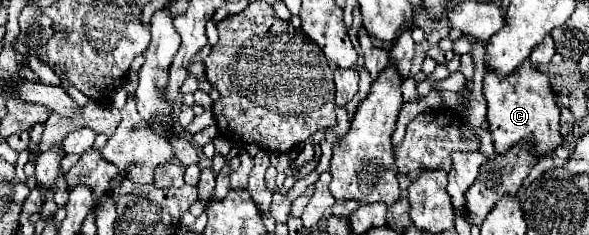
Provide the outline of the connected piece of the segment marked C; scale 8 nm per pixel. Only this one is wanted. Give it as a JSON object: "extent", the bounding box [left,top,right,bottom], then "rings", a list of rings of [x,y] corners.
{"extent":[484,59,562,155],"rings":[[[528,59],[504,79],[500,79],[494,71],[486,69],[484,97],[488,103],[486,119],[490,123],[490,135],[492,135],[496,153],[504,153],[506,149],[520,143],[522,139],[534,141],[536,155],[552,153],[562,143],[562,135],[558,131],[560,109],[556,105],[556,95],[550,87],[550,79],[548,75],[540,73]]]}

